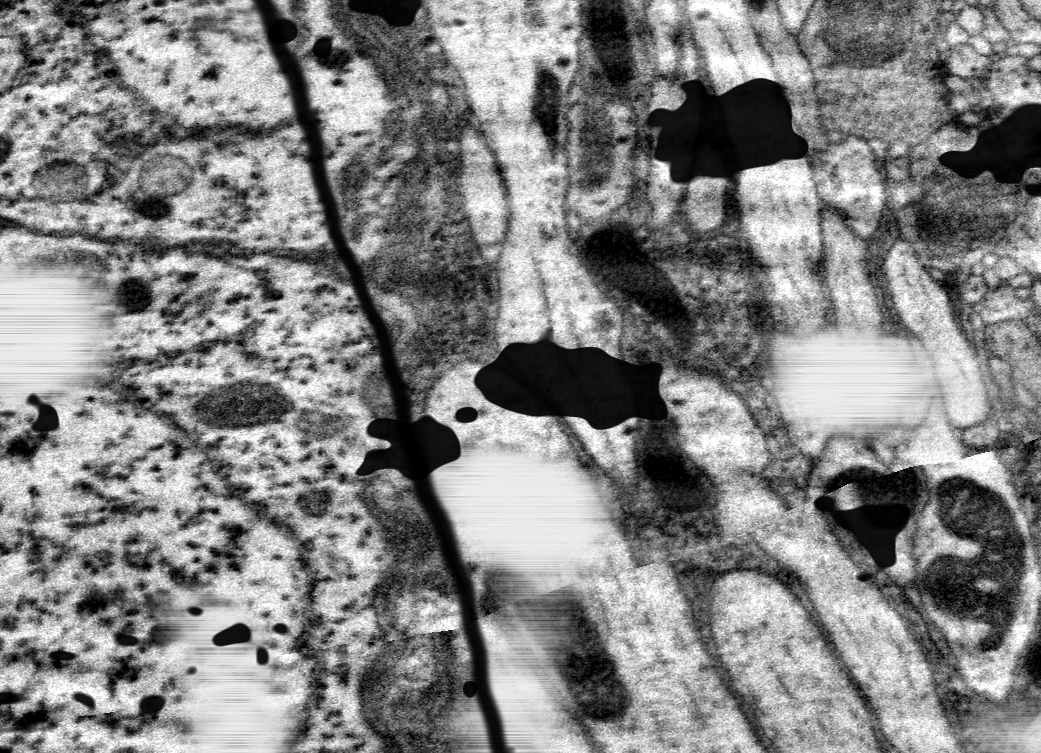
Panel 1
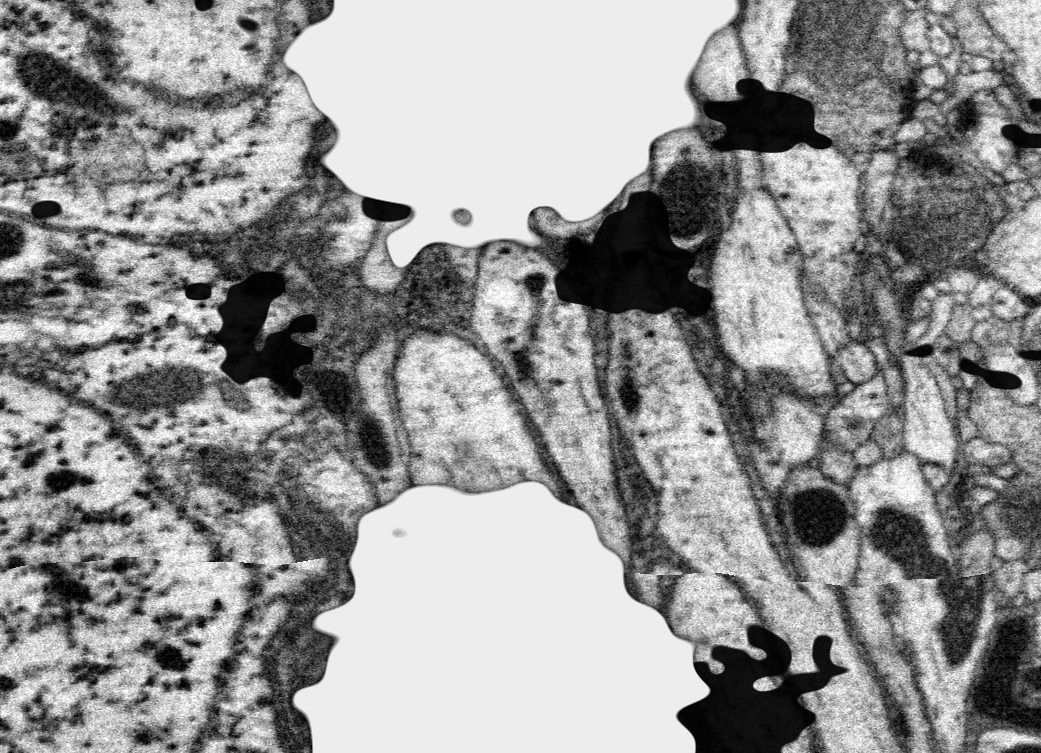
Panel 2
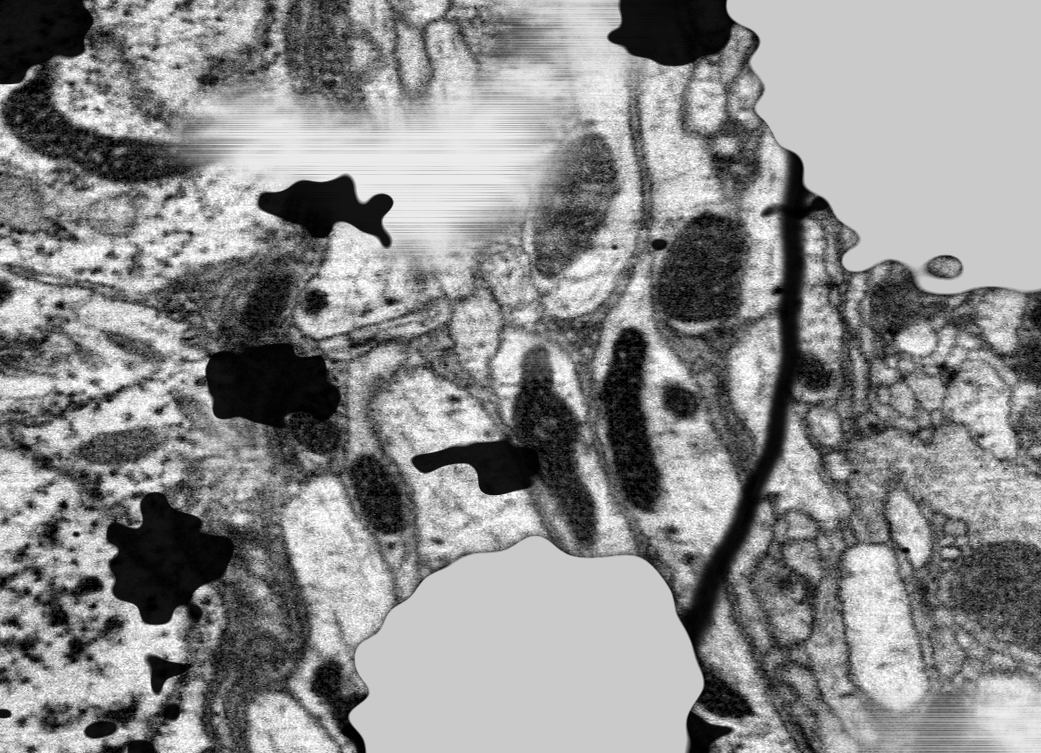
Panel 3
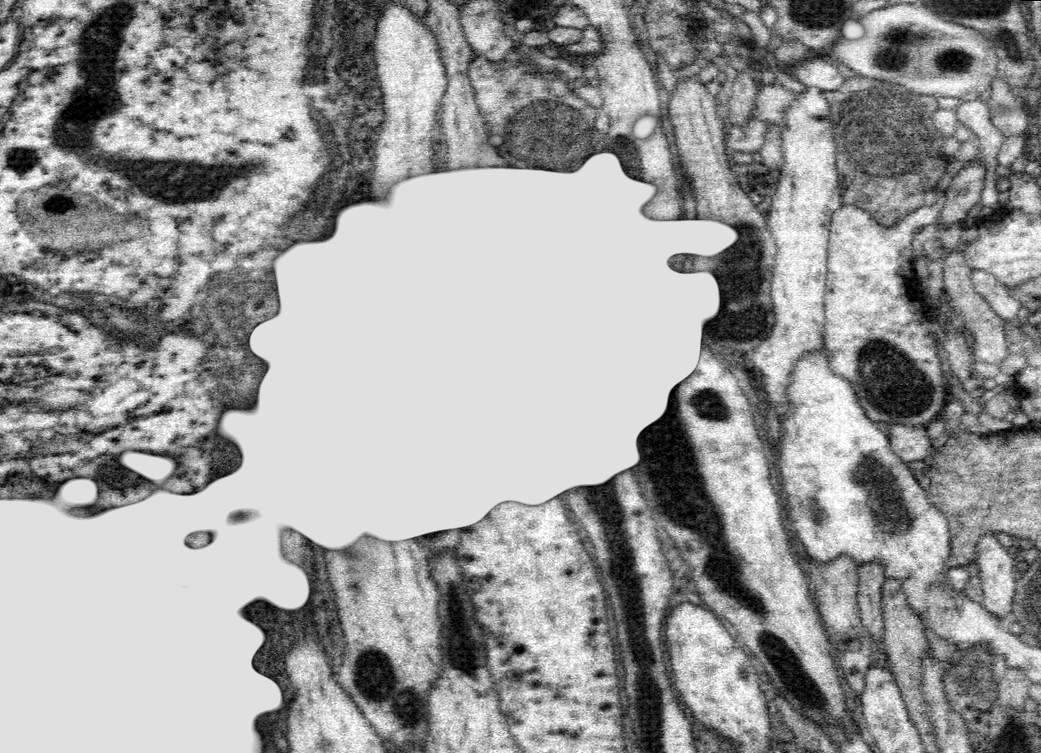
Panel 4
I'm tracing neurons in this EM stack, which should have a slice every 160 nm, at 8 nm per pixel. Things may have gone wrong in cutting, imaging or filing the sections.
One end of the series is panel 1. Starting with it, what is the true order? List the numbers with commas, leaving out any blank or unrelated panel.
1, 2, 3, 4

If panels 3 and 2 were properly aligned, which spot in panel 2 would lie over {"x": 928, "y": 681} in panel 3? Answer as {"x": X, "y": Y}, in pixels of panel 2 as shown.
{"x": 995, "y": 616}

